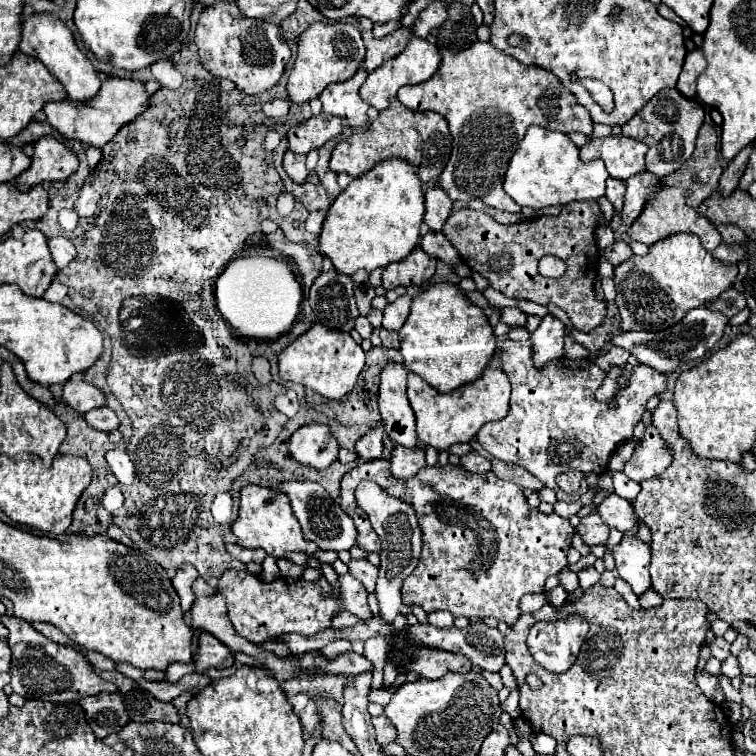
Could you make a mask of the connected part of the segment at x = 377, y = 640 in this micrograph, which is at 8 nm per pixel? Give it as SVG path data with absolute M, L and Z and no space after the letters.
M374 636L374 638L366 640L364 656L374 662L372 690L380 690L382 688L382 666L384 666L384 660L386 660L386 652L388 652L388 646L386 646L386 638L384 636Z

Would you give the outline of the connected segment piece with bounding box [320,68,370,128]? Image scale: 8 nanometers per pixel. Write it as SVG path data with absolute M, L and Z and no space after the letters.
M360 68L356 72L356 76L350 78L348 82L328 86L328 90L324 90L324 94L320 94L320 100L324 104L324 108L322 108L324 114L340 116L340 118L348 120L348 126L362 128L368 122L366 110L370 108L370 104L360 98L360 86L366 82L366 78L368 78L368 74L364 74L364 70Z

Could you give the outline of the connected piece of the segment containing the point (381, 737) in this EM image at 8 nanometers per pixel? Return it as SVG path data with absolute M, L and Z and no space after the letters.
M376 716L372 718L372 726L376 730L376 740L378 744L388 744L394 742L396 738L396 728L390 724L390 720L386 716Z

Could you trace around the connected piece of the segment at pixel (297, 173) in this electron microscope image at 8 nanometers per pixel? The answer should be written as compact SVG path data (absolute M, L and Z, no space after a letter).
M290 150L284 154L284 170L286 174L296 182L296 184L304 184L308 170L306 170L306 156L302 154L292 154Z

